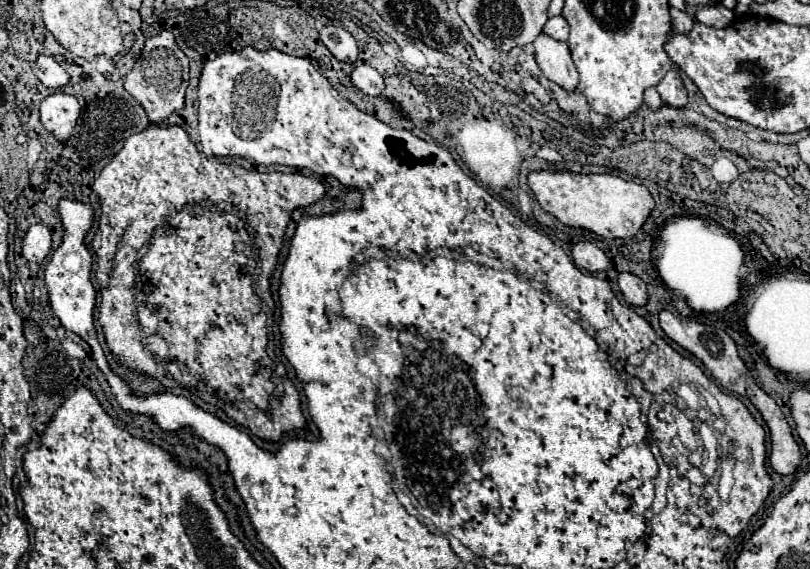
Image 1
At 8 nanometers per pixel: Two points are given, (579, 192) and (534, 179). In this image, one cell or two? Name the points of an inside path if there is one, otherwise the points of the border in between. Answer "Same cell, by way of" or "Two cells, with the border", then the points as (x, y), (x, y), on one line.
Same cell, by way of (574, 198), (554, 198)

